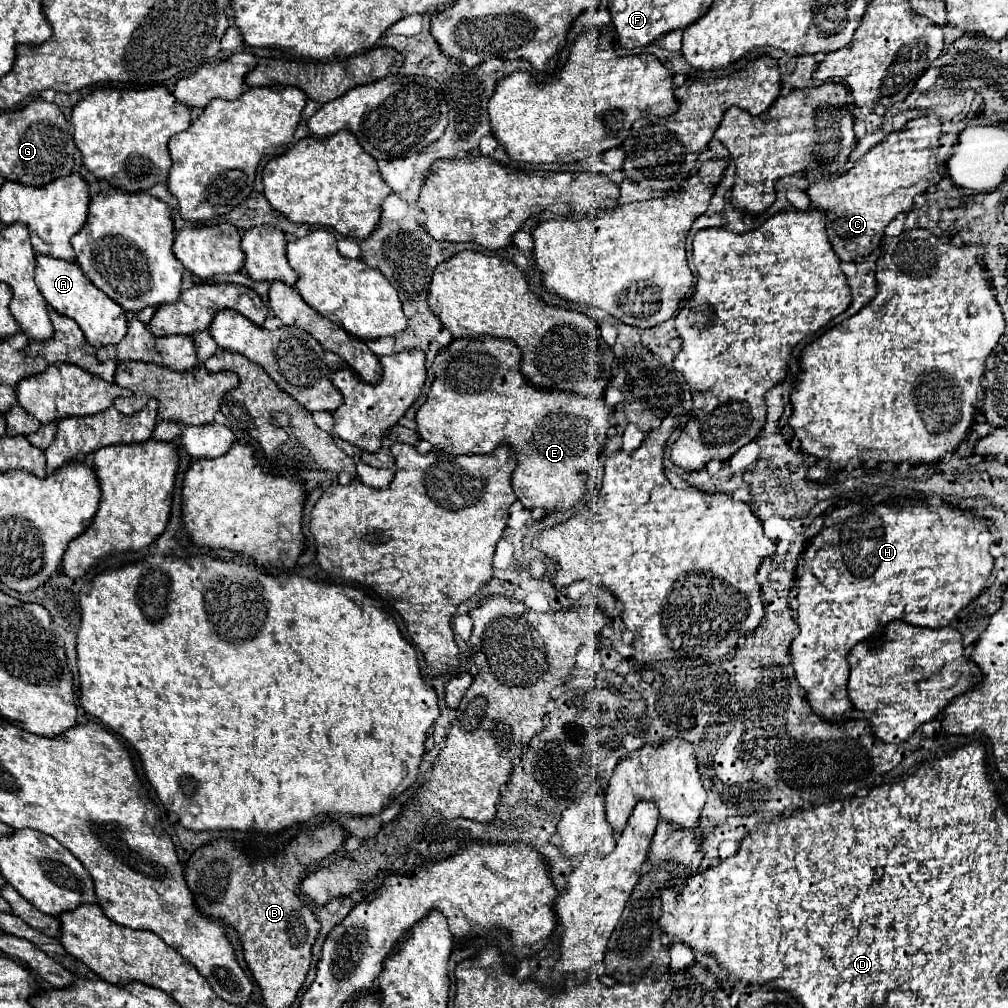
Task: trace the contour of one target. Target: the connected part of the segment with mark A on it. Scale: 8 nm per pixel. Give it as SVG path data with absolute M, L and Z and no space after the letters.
M36 255L36 285L52 309L72 317L80 325L90 345L104 347L124 339L128 325L124 309L110 297L106 297L104 291L94 287L92 281L82 273L82 269L76 263L56 259L50 255Z

